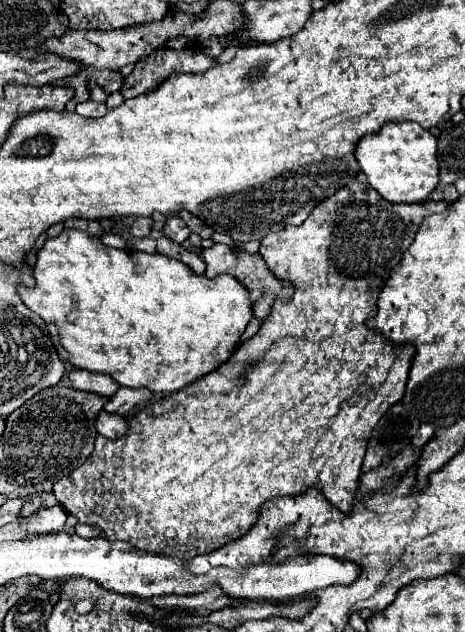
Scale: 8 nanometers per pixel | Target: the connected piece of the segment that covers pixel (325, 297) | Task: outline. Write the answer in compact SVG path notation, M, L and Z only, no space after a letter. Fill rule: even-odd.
M353 182L339 192L335 192L331 198L323 200L317 204L317 208L307 216L307 220L299 226L289 226L283 228L277 234L269 234L261 240L259 254L267 262L269 270L279 278L289 282L295 292L289 302L275 300L271 314L267 316L265 324L261 330L247 342L239 346L239 350L233 352L233 356L221 364L217 370L209 372L201 380L193 382L191 386L183 388L181 392L175 392L171 396L165 396L151 406L135 412L129 416L129 432L123 438L109 440L103 436L97 436L95 440L95 450L91 456L85 460L83 466L73 470L69 476L61 478L53 486L53 494L59 500L59 504L71 512L81 524L97 526L103 530L103 534L109 540L127 540L135 544L137 548L145 548L149 552L167 552L171 556L181 556L181 558L195 558L201 554L209 554L223 544L229 542L233 536L243 536L251 524L257 518L257 510L271 498L283 498L283 496L299 496L305 494L309 488L317 488L327 502L331 502L335 508L339 508L343 514L349 514L355 504L355 490L361 474L361 464L367 448L367 440L377 426L379 418L391 408L395 402L403 398L405 382L407 382L407 372L411 368L411 358L413 358L413 346L391 346L379 332L375 334L365 326L365 320L375 316L375 300L389 278L389 272L393 270L395 264L399 264L403 252L409 248L413 242L421 222L431 216L449 210L449 202L445 200L427 200L421 204L393 204L389 200L383 200L377 196L369 184L359 184Z

